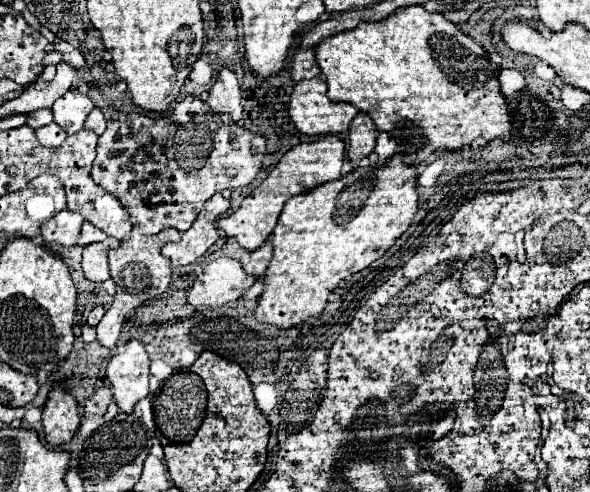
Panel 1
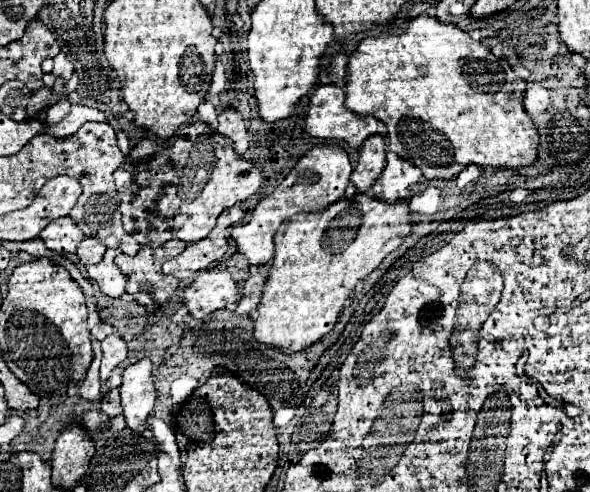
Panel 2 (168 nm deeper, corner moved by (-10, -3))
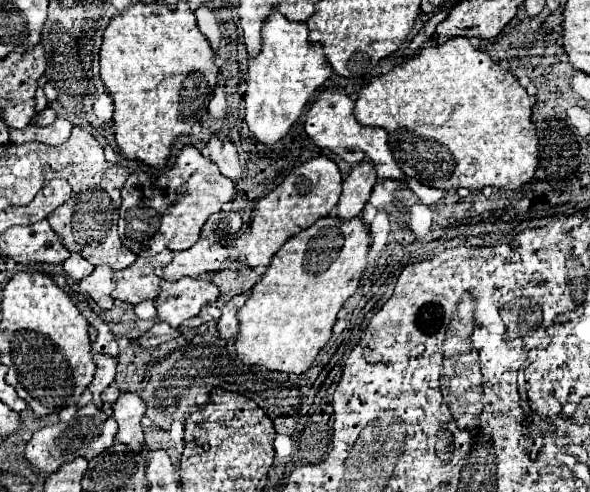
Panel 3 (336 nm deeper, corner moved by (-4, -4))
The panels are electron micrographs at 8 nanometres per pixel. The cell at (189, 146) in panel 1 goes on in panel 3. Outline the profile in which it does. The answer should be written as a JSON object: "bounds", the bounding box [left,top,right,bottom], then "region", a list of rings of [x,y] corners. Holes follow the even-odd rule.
{"bounds":[118,147,236,257],"region":[[[184,147],[172,169],[132,173],[122,189],[118,231],[124,247],[138,257],[154,257],[162,249],[184,251],[200,237],[206,219],[236,197],[236,185],[194,147]]]}

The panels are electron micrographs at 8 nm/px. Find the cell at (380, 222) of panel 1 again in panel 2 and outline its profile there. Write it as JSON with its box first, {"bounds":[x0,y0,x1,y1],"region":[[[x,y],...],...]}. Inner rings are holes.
{"bounds":[254,194,412,354],"region":[[[354,194],[352,198],[340,198],[336,200],[332,206],[326,206],[324,210],[320,212],[300,212],[296,216],[292,216],[290,220],[286,220],[280,230],[276,232],[274,236],[274,242],[276,242],[276,254],[274,254],[274,260],[272,260],[272,268],[270,268],[270,274],[268,274],[268,280],[266,280],[266,286],[264,286],[264,292],[262,292],[262,300],[260,300],[260,306],[258,306],[258,312],[256,312],[256,320],[254,320],[254,336],[258,342],[262,344],[268,344],[268,346],[280,346],[286,354],[290,352],[298,352],[298,350],[304,350],[308,348],[310,344],[318,342],[322,336],[326,336],[332,326],[336,324],[338,320],[338,314],[342,310],[342,304],[344,300],[352,294],[354,286],[364,280],[374,268],[380,266],[380,262],[390,254],[394,252],[402,242],[404,238],[410,234],[412,230],[412,214],[410,214],[410,208],[408,208],[408,200],[396,200],[396,202],[386,202],[386,200],[380,200],[372,194]]]}

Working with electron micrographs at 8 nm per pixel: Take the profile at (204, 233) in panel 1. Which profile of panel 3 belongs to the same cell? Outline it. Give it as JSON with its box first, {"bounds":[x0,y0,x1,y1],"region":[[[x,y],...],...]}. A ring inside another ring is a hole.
{"bounds":[158,243,228,281],"region":[[[194,243],[186,251],[174,253],[174,259],[168,267],[160,267],[158,275],[166,281],[178,281],[182,277],[200,277],[206,273],[214,273],[228,259],[228,251],[220,251],[220,247],[200,247]]]}

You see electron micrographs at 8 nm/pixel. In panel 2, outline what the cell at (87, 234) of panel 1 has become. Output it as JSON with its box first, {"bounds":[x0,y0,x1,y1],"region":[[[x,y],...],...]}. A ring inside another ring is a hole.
{"bounds":[76,236,106,266],"region":[[[98,236],[84,238],[84,240],[80,242],[78,250],[76,250],[76,254],[78,254],[78,260],[80,260],[82,264],[86,264],[86,266],[90,266],[90,264],[96,264],[98,260],[102,260],[104,252],[106,252],[106,246],[104,246],[104,242],[102,242]]]}

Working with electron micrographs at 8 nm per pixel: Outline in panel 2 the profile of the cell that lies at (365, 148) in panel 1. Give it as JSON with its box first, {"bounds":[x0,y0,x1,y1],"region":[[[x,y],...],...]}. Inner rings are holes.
{"bounds":[352,134,386,192],"region":[[[376,134],[372,138],[366,138],[366,142],[360,146],[360,158],[358,166],[352,172],[352,182],[356,184],[358,192],[370,190],[374,180],[380,176],[386,164],[386,144],[384,136]]]}

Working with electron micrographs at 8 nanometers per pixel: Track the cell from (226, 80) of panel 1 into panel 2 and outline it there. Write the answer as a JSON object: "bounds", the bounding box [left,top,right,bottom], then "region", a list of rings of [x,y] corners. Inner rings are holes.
{"bounds":[218,106,248,154],"region":[[[228,106],[220,112],[218,116],[218,132],[228,136],[230,140],[234,140],[234,150],[236,154],[244,154],[248,148],[248,128],[246,128],[246,120],[242,118],[242,114]]]}

